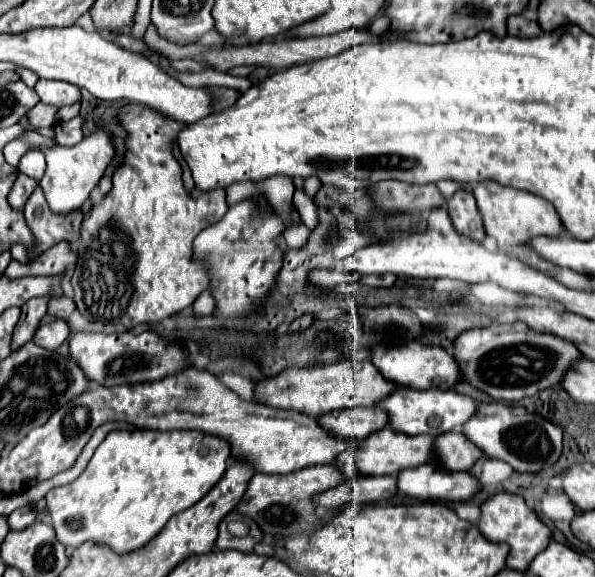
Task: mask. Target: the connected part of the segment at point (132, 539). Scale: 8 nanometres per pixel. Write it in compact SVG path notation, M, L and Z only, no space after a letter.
M111 431L97 447L83 475L65 487L55 487L47 495L57 539L67 547L99 541L115 553L137 551L145 547L173 515L189 509L215 487L227 469L229 455L231 447L225 439L201 431Z

